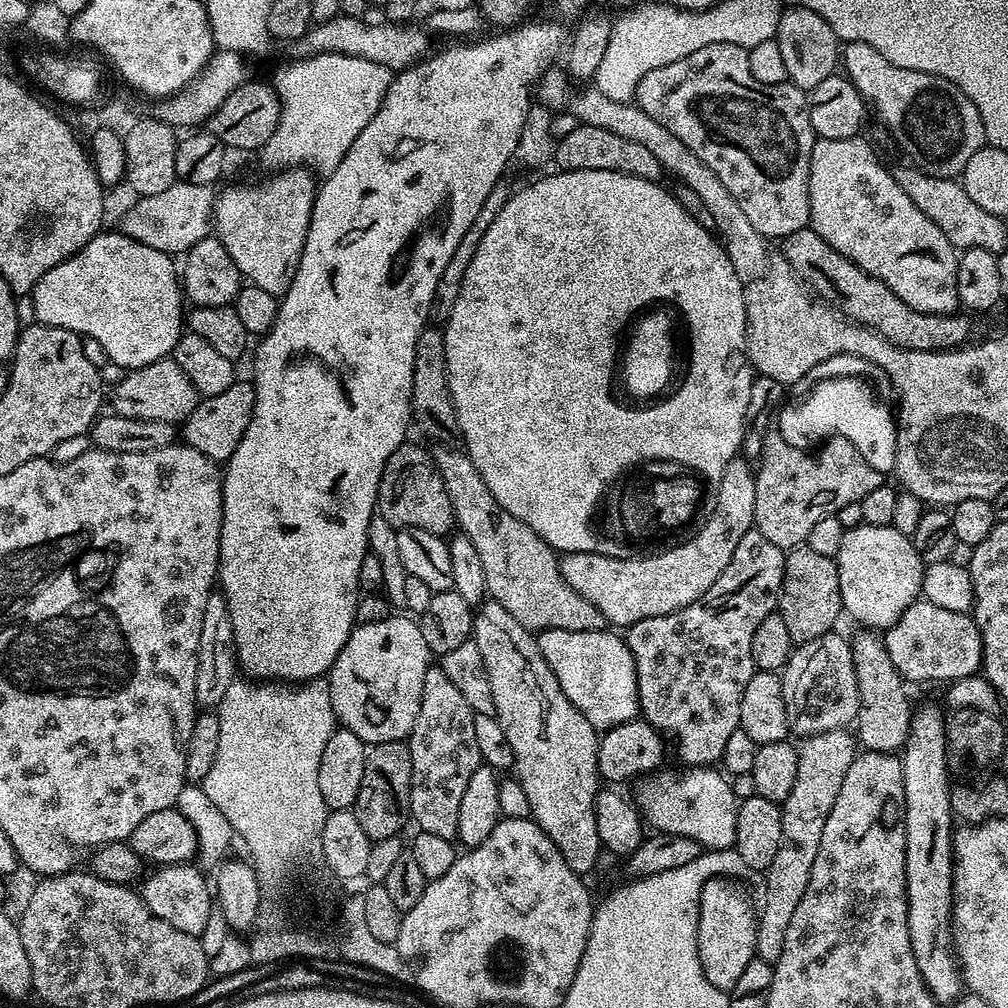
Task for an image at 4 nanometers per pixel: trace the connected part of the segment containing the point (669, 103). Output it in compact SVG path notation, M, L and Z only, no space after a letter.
M718 42L714 46L702 46L702 50L694 50L694 54L686 54L686 58L678 58L678 62L650 70L650 74L638 82L634 100L654 118L654 122L662 122L674 138L686 142L686 146L722 178L722 186L730 190L734 202L742 206L746 219L758 234L783 238L809 227L810 154L818 137L810 122L805 89L791 82L778 86L758 82L758 78L750 74L748 49L730 42Z

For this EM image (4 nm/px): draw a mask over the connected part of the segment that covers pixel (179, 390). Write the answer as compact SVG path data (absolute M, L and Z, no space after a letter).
M171 358L125 371L122 380L111 385L110 400L111 396L111 411L117 416L142 418L150 422L170 422L175 425L187 420L198 403L194 382L190 382L190 378L182 374L182 366L178 366L178 362L174 362Z

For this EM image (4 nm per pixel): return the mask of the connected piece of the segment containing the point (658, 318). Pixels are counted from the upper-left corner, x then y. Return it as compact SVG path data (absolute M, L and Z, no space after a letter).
M652 296L652 300L644 300L644 304L636 304L628 316L624 316L624 324L616 328L616 344L612 344L612 360L608 368L608 400L621 408L623 412L653 412L655 408L664 408L668 400L676 400L680 392L684 392L684 384L688 384L688 376L692 376L692 360L696 360L696 336L692 336L692 320L688 320L688 312L684 312L684 304L680 300L672 300L672 296Z

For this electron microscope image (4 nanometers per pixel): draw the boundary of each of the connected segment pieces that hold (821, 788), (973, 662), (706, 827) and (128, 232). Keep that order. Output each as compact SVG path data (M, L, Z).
M848 728L826 730L822 734L805 736L799 741L798 778L794 790L780 805L782 814L782 834L784 843L778 846L778 855L770 862L767 872L763 873L764 905L759 905L756 917L756 955L755 959L765 960L775 966L782 958L782 946L786 942L786 930L790 927L790 918L806 894L806 882L810 882L810 870L814 858L818 858L818 842L822 842L822 829L826 827L826 818L834 810L834 801L838 790L842 790L842 778L846 770L858 755L858 740Z
M925 598L906 609L902 618L889 626L882 636L890 662L899 670L905 681L944 680L975 676L984 662L984 647L975 620L967 612L944 610Z
M688 766L680 770L684 772L657 770L651 774L645 774L639 777L634 784L636 787L635 807L649 825L653 824L653 829L656 832L669 832L686 838L694 838L704 850L731 848L736 843L738 801L732 789L731 779L723 771L717 770L715 772L716 770L712 766Z
M177 182L170 190L162 190L162 194L139 197L124 212L118 224L124 235L142 242L146 246L154 246L154 250L162 250L169 254L183 254L194 246L194 242L202 242L202 238L210 235L214 224L214 192L207 184L186 184Z

